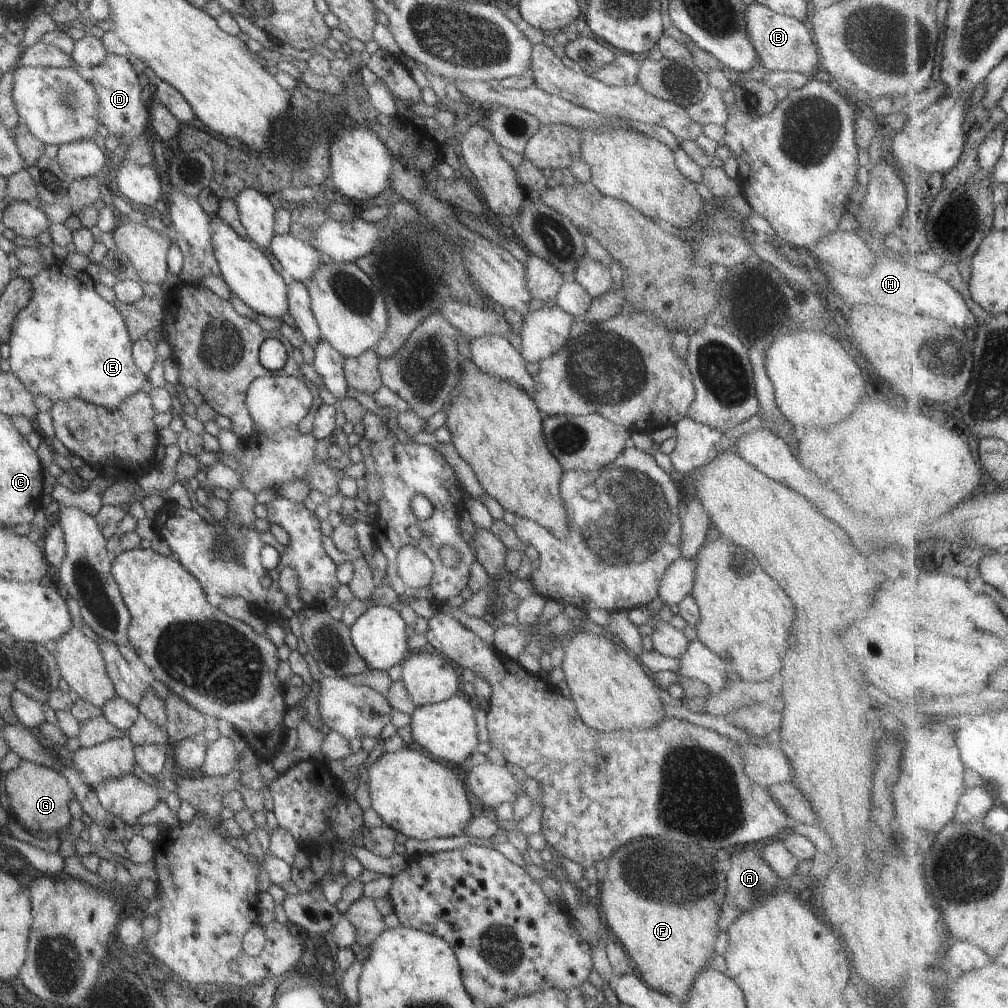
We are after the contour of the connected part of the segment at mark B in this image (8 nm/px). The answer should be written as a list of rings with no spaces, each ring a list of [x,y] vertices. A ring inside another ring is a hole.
[[[755,1],[745,5],[742,17],[742,26],[757,55],[759,65],[767,71],[800,72],[809,77],[815,72],[819,57],[806,22],[777,14]]]

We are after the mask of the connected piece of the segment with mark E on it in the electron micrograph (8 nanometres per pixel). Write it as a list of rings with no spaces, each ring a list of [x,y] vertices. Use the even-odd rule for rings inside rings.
[[[55,260],[28,281],[32,288],[31,298],[17,313],[6,343],[10,371],[33,396],[46,396],[51,401],[80,398],[90,405],[113,410],[128,396],[147,387],[146,376],[135,366],[131,356],[133,342],[128,337],[123,317],[112,303],[105,302],[95,292],[95,282],[88,270],[74,270],[63,260]]]

